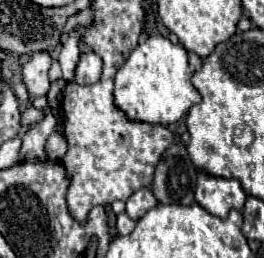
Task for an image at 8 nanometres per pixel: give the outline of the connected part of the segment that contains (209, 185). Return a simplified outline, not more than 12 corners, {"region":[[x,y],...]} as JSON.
{"region":[[198,173],[196,203],[216,217],[242,209],[246,193],[236,179]]}

